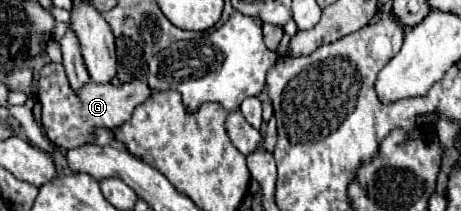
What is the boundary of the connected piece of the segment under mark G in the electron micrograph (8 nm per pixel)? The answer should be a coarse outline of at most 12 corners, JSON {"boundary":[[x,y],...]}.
{"boundary":[[47,61],[37,79],[45,135],[59,149],[117,129],[153,91],[69,87],[61,63]]}

